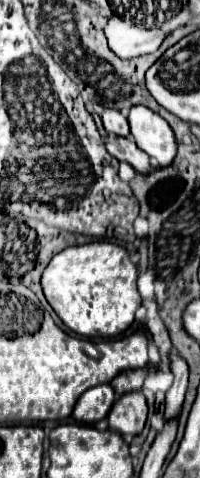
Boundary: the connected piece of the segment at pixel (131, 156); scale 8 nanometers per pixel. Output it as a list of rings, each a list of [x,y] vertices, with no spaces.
[[[108,136],[104,140],[106,150],[110,156],[114,156],[116,160],[124,160],[128,164],[134,166],[136,172],[148,172],[150,164],[148,164],[148,156],[144,152],[140,152],[140,148],[132,142],[132,138],[124,138],[124,136]]]

